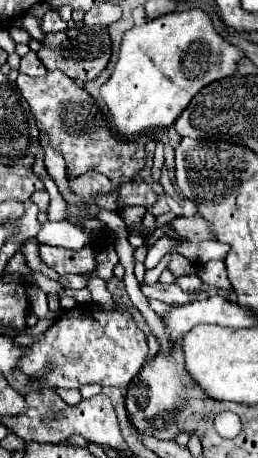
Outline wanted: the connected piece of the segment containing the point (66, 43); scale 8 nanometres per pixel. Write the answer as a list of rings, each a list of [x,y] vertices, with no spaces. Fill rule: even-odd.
[[[84,26],[84,28],[68,28],[64,32],[46,34],[36,54],[40,62],[46,66],[46,70],[62,70],[72,80],[84,84],[88,80],[94,80],[106,68],[110,52],[112,52],[112,42],[108,30],[104,26],[94,26],[94,28]]]

